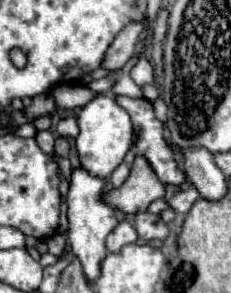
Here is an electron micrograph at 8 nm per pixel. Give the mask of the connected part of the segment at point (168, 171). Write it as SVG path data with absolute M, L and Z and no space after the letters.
M117 96L115 100L129 112L129 116L131 116L131 120L133 120L133 128L135 128L135 130L139 128L141 134L139 134L137 144L131 146L131 150L127 152L125 160L121 162L121 166L115 168L115 172L109 176L109 182L111 182L115 188L119 188L119 186L127 180L135 156L147 158L153 170L157 172L157 176L159 176L161 182L165 182L165 184L175 184L175 186L179 186L181 182L185 182L185 176L177 170L177 164L175 164L175 160L173 160L173 154L171 154L171 148L167 146L167 142L165 142L165 138L163 138L163 122L155 116L153 104L151 104L149 100L145 100L145 98L137 98L137 100L135 100L135 98L127 98L127 96Z

